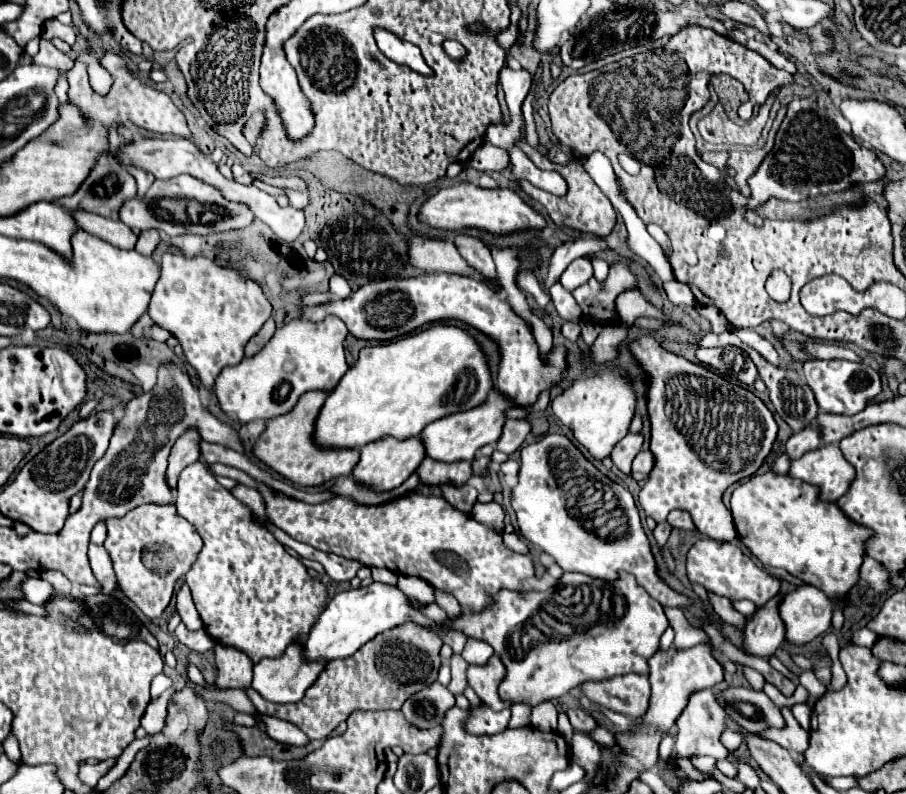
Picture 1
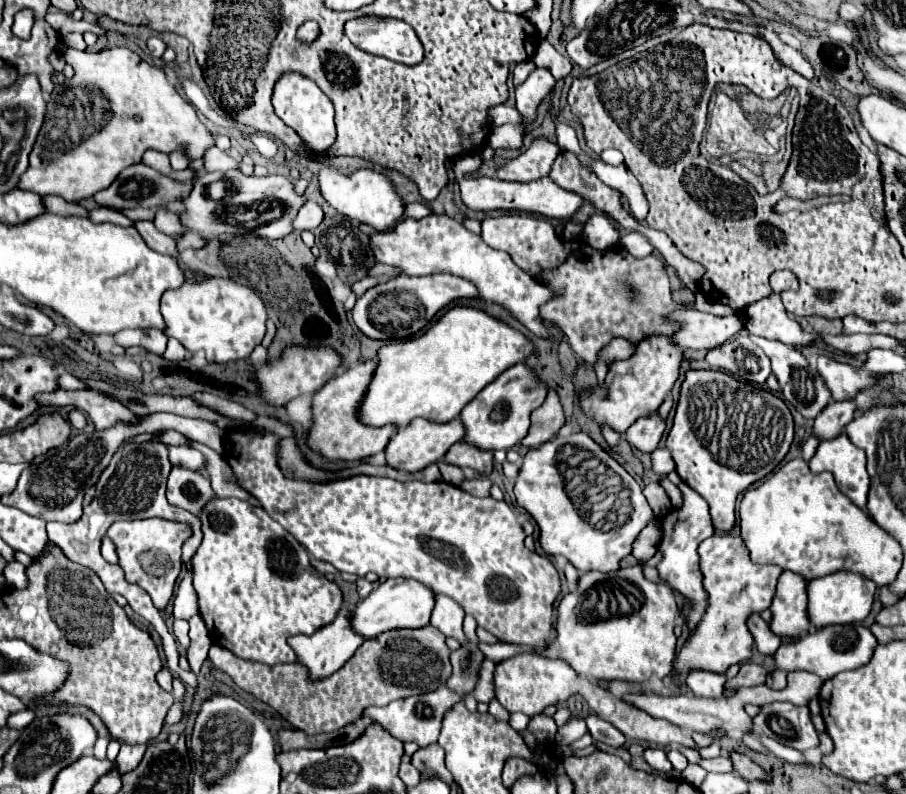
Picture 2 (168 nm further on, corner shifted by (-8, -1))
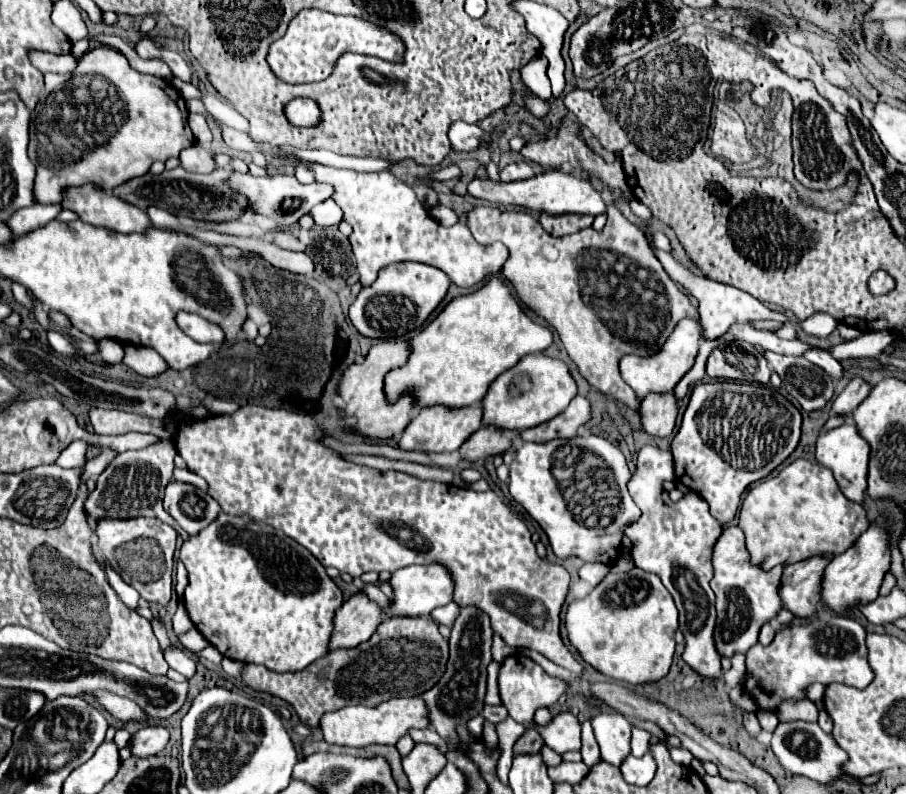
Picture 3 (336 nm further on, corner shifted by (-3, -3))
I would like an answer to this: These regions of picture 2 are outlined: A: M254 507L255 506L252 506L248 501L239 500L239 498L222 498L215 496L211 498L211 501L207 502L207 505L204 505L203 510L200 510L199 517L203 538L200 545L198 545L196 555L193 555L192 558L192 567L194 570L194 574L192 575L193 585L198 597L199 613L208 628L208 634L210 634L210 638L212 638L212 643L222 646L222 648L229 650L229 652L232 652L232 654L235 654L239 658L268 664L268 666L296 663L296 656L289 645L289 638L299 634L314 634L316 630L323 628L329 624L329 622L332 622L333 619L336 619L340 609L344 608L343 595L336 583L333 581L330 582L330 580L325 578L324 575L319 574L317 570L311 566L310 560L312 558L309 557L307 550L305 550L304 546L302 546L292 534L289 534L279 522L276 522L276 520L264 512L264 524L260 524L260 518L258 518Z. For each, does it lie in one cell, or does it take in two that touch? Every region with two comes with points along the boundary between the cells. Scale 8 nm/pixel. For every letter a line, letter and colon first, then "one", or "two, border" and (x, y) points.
A: one

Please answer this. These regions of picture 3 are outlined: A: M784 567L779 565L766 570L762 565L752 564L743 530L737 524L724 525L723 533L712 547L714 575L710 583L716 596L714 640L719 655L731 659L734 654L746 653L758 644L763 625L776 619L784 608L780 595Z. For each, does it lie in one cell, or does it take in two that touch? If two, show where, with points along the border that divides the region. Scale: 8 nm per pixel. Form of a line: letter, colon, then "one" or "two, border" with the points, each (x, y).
A: one

